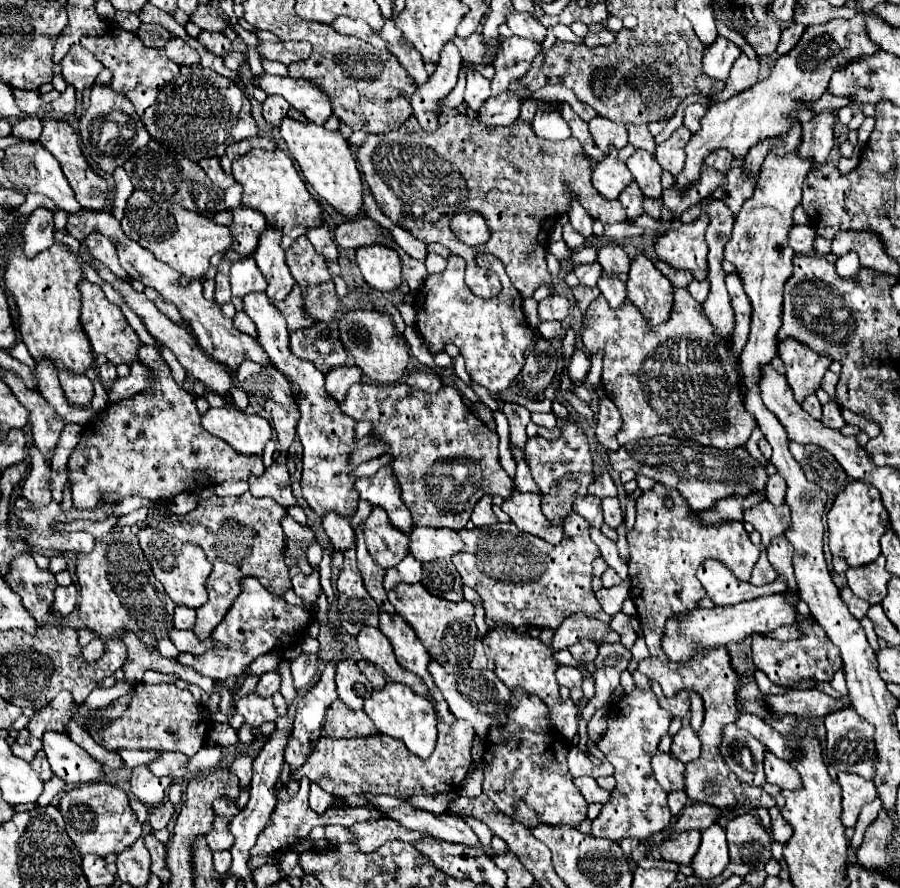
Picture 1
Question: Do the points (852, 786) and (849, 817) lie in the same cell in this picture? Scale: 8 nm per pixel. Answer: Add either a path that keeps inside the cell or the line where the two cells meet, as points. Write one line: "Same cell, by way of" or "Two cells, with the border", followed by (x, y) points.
Same cell, by way of (852, 802)

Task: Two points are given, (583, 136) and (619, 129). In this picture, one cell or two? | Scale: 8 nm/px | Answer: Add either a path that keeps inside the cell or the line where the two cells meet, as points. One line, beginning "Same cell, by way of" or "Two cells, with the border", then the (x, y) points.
Two cells, with the border (588, 123), (588, 128), (591, 132), (591, 137), (593, 137), (593, 139), (595, 140), (597, 147), (604, 154), (606, 154)

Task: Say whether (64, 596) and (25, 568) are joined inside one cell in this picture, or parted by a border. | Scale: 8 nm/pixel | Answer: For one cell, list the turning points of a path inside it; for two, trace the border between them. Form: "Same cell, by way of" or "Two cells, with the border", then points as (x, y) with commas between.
Two cells, with the border (58, 586), (54, 592), (53, 611), (56, 614), (59, 614), (61, 617), (64, 617), (66, 620)

